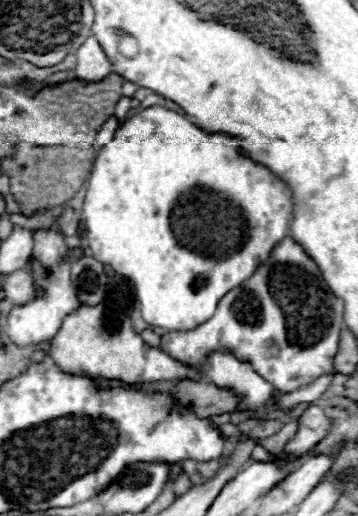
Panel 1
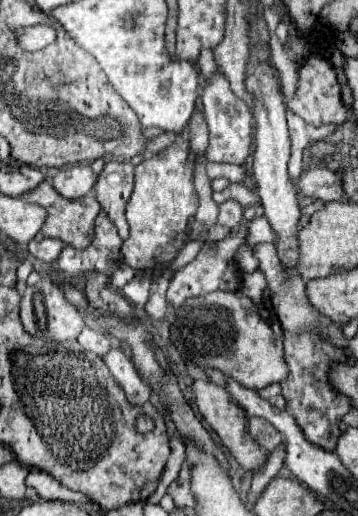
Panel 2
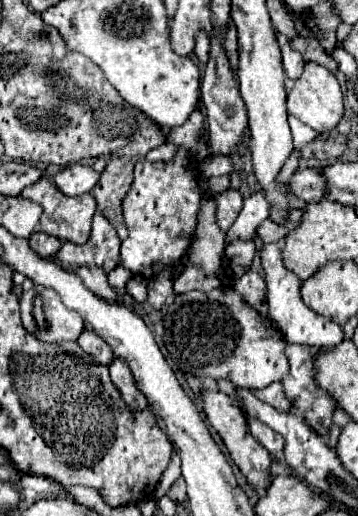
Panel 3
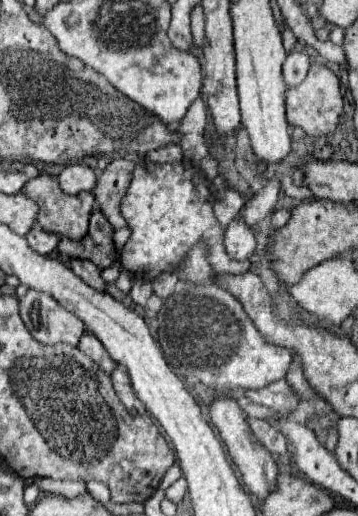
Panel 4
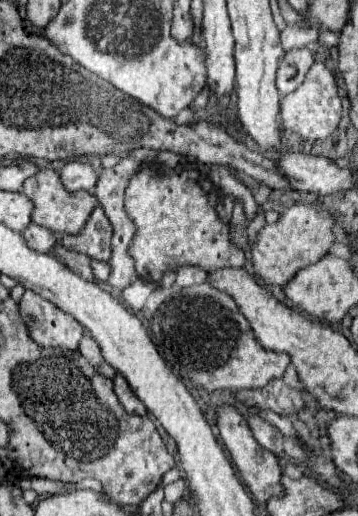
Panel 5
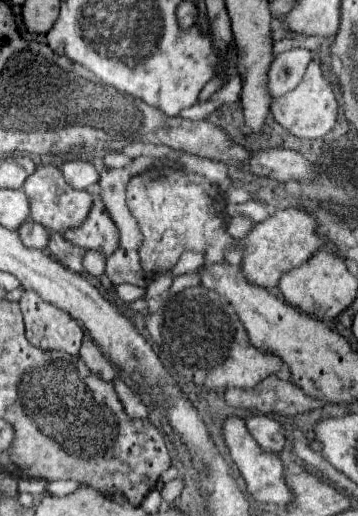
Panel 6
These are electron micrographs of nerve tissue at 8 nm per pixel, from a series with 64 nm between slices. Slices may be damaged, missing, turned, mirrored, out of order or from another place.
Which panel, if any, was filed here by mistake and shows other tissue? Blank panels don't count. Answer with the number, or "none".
1

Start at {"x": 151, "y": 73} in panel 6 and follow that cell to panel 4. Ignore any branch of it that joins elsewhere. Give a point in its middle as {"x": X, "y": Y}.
{"x": 119, "y": 24}

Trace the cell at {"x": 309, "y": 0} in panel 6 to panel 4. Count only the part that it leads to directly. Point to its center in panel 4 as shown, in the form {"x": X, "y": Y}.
{"x": 346, "y": 0}

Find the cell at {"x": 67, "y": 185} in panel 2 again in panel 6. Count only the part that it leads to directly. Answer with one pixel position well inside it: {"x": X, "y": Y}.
{"x": 81, "y": 175}

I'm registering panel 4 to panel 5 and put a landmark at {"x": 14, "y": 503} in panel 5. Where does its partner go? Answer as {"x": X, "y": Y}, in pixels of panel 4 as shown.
{"x": 14, "y": 503}

